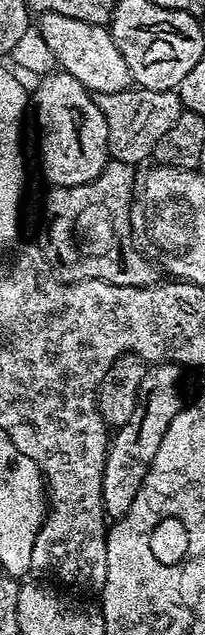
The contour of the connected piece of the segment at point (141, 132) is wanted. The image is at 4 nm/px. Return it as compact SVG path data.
M131 88L120 92L93 95L96 108L104 116L106 152L118 162L142 162L151 155L156 140L182 117L181 98L173 90Z

